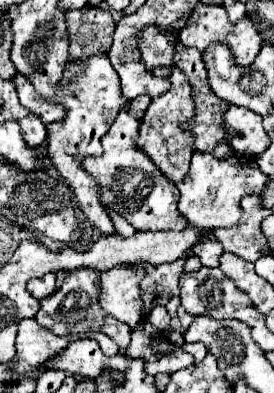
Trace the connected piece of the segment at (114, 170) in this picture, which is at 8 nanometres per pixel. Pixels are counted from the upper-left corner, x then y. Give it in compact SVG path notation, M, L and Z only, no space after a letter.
M125 103L125 107L119 111L117 119L109 127L109 131L103 135L103 149L105 153L101 157L83 157L81 167L93 175L93 179L99 183L99 195L101 203L107 211L119 213L123 219L127 219L137 231L167 231L167 229L183 229L187 223L177 213L177 187L169 183L161 171L155 167L149 157L141 155L137 147L133 147L133 139L137 135L137 119L129 113L131 103Z

